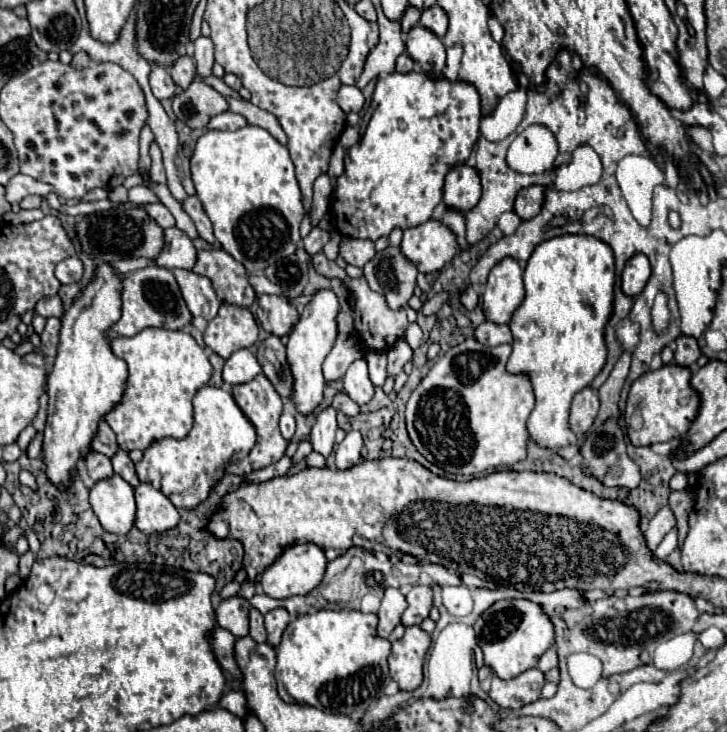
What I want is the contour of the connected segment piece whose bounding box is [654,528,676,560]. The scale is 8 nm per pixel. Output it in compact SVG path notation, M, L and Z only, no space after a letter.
M676 528L666 536L666 540L662 540L660 548L658 548L654 554L656 554L658 558L662 558L662 560L664 560L664 558L674 550L674 548L676 548Z

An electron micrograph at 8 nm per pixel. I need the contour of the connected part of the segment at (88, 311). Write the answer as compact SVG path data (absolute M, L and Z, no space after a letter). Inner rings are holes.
M100 266L92 282L80 292L80 298L62 316L60 346L52 374L48 376L48 420L44 430L44 460L46 474L54 484L66 486L70 472L76 468L76 458L90 452L94 426L114 404L120 402L126 384L126 362L116 358L106 340L110 322L118 320L120 276L110 266Z

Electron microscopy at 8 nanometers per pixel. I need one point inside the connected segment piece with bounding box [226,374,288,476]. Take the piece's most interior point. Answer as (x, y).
(262, 405)

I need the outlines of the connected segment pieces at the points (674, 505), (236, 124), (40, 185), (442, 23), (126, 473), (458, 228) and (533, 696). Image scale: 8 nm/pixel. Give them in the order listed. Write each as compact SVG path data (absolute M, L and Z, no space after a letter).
M682 490L682 492L672 492L670 494L670 510L676 516L678 522L678 548L682 548L686 532L688 532L688 512L690 512L690 492Z
M222 112L222 114L214 116L208 124L210 130L238 130L242 126L246 126L246 120L234 112Z
M16 174L14 178L10 178L10 182L4 186L6 188L6 200L16 208L20 204L22 198L30 196L30 194L38 194L44 196L50 190L50 186L46 186L44 182L34 182L34 178L26 178L24 174Z
M432 6L430 10L424 10L420 16L420 24L428 30L432 30L440 40L446 36L446 28L448 28L448 18L446 12L440 6Z
M118 450L112 458L112 466L114 466L114 472L116 474L120 474L130 486L138 486L138 476L136 476L136 472L134 472L134 462L130 460L130 456L128 456L128 452L124 452L124 450Z
M446 210L444 212L444 218L442 218L444 226L448 226L452 230L452 234L456 236L456 242L458 242L458 248L460 252L468 250L468 242L466 242L466 222L464 222L464 216L456 210Z
M532 668L512 680L492 678L492 690L488 694L500 708L518 710L540 698L540 690L544 682L546 682L544 674L538 668Z

